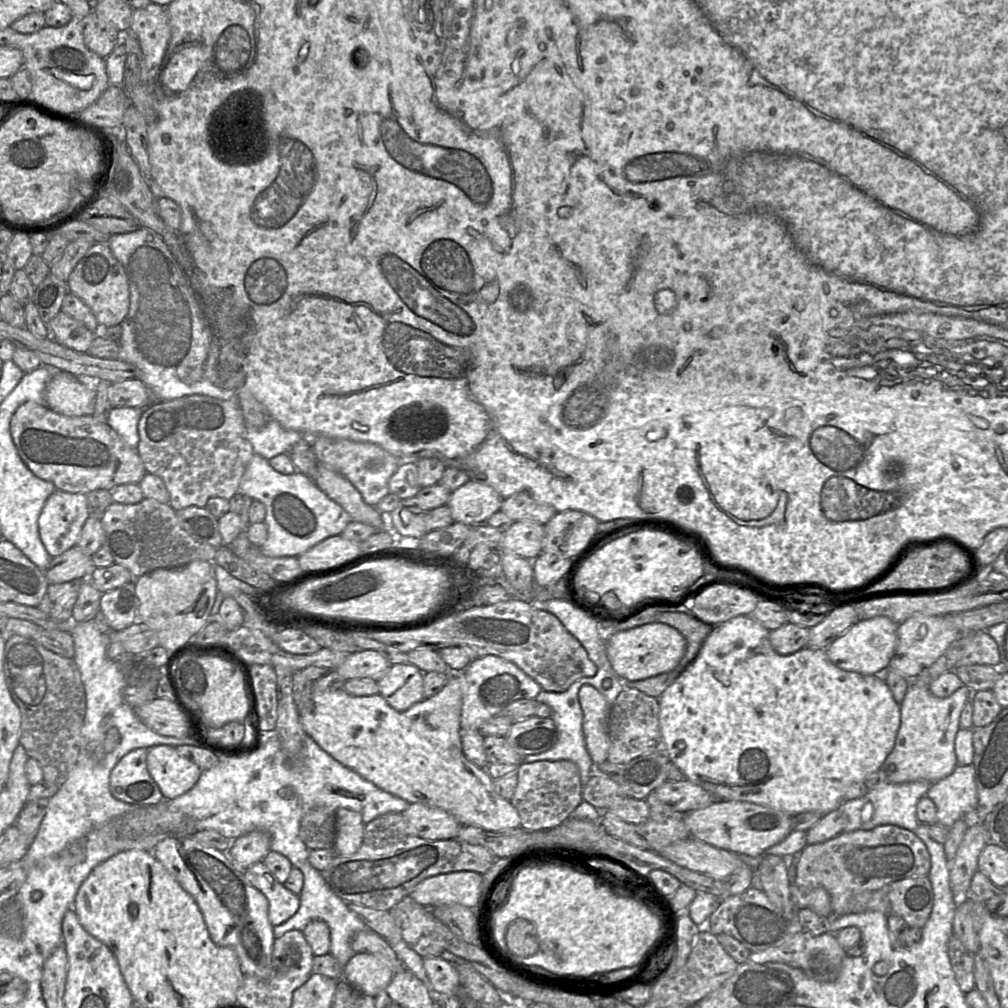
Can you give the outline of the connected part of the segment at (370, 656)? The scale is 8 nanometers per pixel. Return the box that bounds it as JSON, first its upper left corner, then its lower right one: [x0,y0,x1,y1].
[336,650,391,681]

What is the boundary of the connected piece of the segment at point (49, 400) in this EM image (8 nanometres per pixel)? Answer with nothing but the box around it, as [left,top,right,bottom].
[44,371,96,416]

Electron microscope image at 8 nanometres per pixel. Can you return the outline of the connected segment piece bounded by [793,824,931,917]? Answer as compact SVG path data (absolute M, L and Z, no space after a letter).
M886 824L870 830L843 831L825 842L806 845L796 857L793 884L803 890L825 888L835 917L855 914L853 897L857 894L905 878L928 876L930 868L930 854L923 841L910 830Z

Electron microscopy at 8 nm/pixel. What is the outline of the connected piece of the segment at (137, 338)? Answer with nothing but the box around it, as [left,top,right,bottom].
[108,227,238,403]

